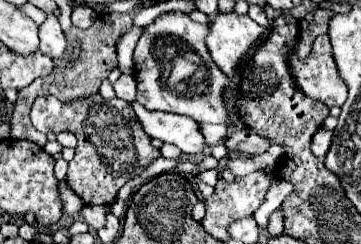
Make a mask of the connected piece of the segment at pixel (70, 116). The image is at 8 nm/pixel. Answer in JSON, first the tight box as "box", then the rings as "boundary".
{"box":[30,95,160,205],"boundary":[[[90,95],[70,103],[62,103],[56,97],[38,97],[30,111],[32,125],[42,133],[70,131],[78,139],[76,155],[70,161],[66,183],[86,205],[112,205],[122,185],[134,175],[146,171],[146,167],[160,157],[160,149],[152,145],[152,139],[140,129],[130,103],[122,99],[106,101],[102,95]]]}

